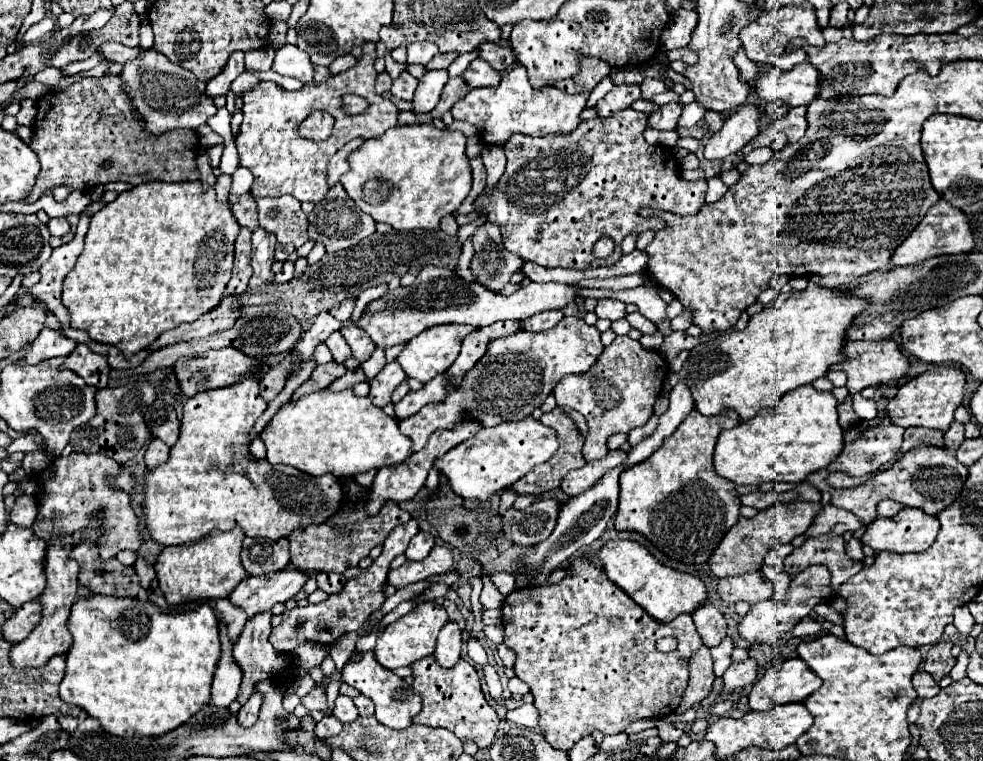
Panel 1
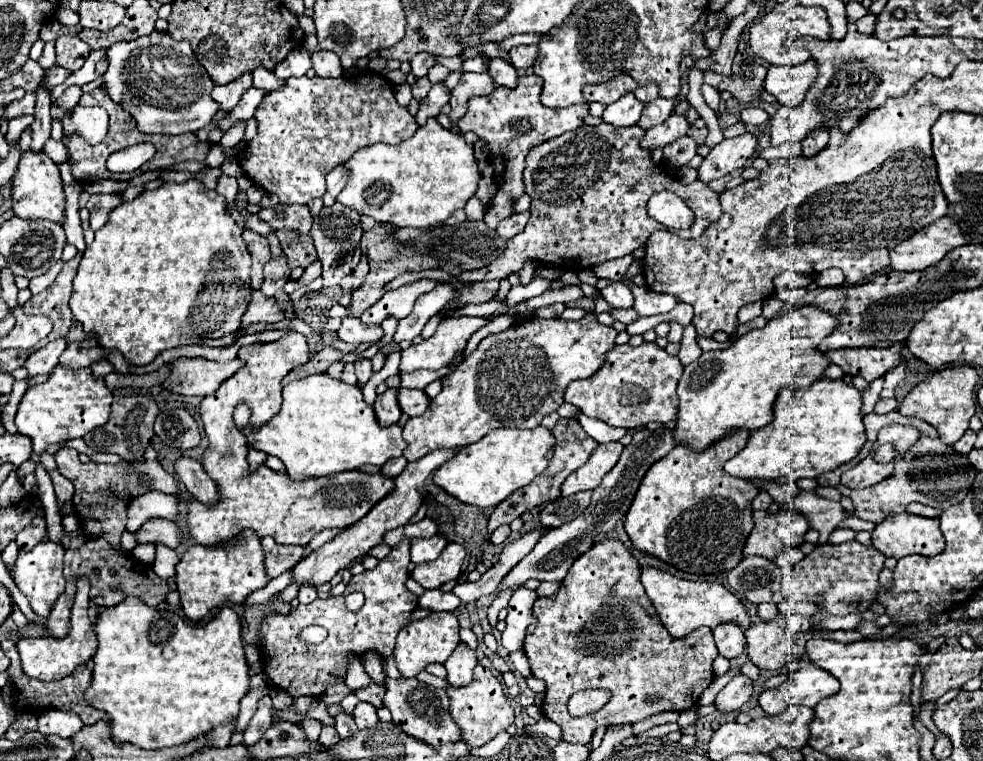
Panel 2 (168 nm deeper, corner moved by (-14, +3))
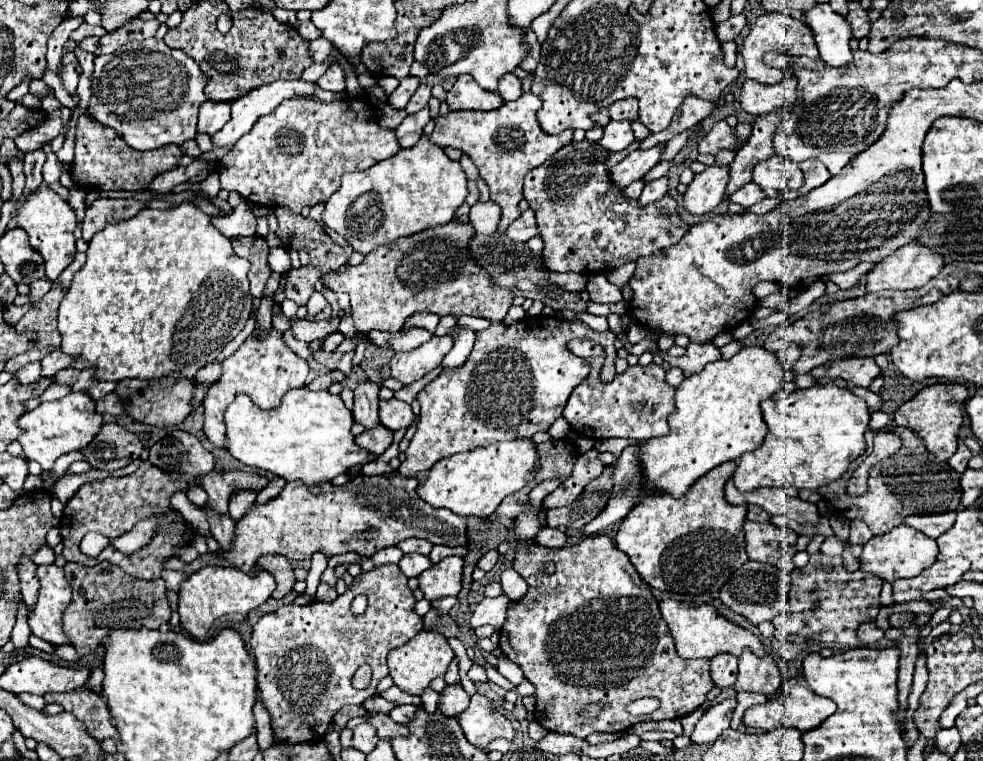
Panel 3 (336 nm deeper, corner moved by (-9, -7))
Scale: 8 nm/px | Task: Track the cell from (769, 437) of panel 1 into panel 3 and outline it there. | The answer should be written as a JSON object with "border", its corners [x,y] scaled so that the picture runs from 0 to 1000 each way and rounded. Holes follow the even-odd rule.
{"border":[[[838,503],[828,506],[822,511],[800,516],[793,511],[783,524],[773,530],[775,548],[781,558],[781,572],[773,590],[765,595],[757,595],[751,603],[751,614],[747,622],[747,635],[753,645],[767,645],[773,640],[812,640],[812,643],[832,643],[834,637],[840,637],[844,632],[855,629],[863,611],[875,601],[881,590],[879,569],[883,564],[885,540],[877,522],[871,522],[865,511],[857,511],[850,503]]]}

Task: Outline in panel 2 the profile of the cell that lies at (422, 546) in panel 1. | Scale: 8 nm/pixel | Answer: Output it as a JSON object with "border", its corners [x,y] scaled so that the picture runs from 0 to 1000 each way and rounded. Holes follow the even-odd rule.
{"border":[[[440,703],[436,708],[422,708],[418,714],[418,737],[420,740],[440,737],[449,729],[453,716],[455,716],[455,708],[451,703]]]}

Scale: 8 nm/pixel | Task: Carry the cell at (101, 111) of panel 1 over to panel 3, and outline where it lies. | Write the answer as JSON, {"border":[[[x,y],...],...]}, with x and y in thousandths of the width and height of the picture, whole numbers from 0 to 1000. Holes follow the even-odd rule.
{"border":[[[81,151],[77,164],[77,185],[75,185],[75,217],[73,235],[83,248],[104,248],[104,251],[142,251],[149,248],[151,240],[173,222],[179,219],[185,206],[183,193],[169,191],[157,198],[136,198],[112,172],[112,167]]]}

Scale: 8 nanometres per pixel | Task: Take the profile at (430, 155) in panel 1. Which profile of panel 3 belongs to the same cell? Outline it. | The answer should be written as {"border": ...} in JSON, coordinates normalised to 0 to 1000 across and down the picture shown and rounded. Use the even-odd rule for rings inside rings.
{"border":[[[429,177],[421,193],[407,196],[397,209],[391,209],[389,214],[383,214],[372,225],[352,227],[348,233],[348,246],[332,267],[328,293],[346,306],[360,330],[374,335],[385,322],[401,322],[407,311],[460,290],[462,277],[474,264],[474,256],[474,227],[470,225],[468,214],[458,212],[446,191],[442,191],[433,177]]]}

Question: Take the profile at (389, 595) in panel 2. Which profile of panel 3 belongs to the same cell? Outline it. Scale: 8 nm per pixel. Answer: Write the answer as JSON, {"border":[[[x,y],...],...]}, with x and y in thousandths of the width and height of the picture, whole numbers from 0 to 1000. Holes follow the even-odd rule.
{"border":[[[387,742],[376,753],[368,753],[360,761],[350,782],[344,782],[338,792],[319,790],[315,795],[289,795],[287,800],[269,808],[256,829],[254,850],[262,874],[262,903],[264,919],[275,937],[275,953],[279,961],[281,976],[315,976],[332,966],[332,958],[338,950],[338,942],[350,926],[368,926],[370,919],[383,913],[383,900],[395,887],[393,863],[403,850],[417,842],[429,829],[429,811],[421,806],[421,782],[415,771],[415,761],[409,756],[405,742]],[[362,782],[374,784],[374,800],[368,808],[356,803],[356,790]],[[372,871],[378,876],[378,898],[370,908],[358,903],[358,890],[362,879]]]}

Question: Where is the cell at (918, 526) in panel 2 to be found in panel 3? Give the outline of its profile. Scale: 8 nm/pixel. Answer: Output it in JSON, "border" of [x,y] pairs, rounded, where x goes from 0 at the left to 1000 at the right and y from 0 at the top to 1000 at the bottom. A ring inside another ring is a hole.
{"border":[[[914,690],[909,698],[901,700],[901,703],[891,703],[889,708],[885,708],[879,716],[875,740],[877,740],[877,750],[909,766],[911,761],[936,756],[942,745],[946,745],[952,737],[952,729],[954,729],[954,716],[950,708],[942,706],[940,700],[936,700],[924,690]]]}

